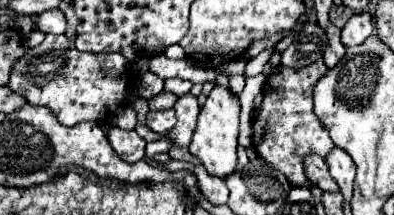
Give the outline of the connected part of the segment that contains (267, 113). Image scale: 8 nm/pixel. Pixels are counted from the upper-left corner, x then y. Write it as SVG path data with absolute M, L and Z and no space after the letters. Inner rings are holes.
M317 60L301 70L277 66L275 72L265 80L265 98L253 120L253 146L257 154L283 172L289 182L305 188L309 188L309 182L305 178L303 158L307 154L325 156L335 146L331 144L331 138L327 130L323 130L319 118L313 114L313 86L327 70L329 68L323 60Z

